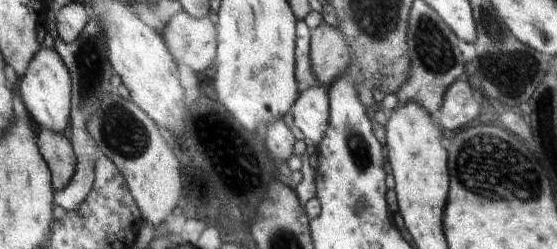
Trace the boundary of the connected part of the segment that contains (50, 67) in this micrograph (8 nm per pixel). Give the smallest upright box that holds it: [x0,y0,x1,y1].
[21,48,73,135]

